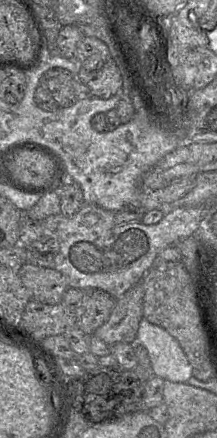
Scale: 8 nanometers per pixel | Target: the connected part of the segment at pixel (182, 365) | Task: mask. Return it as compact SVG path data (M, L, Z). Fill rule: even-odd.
M142 318L136 342L147 350L153 376L180 383L186 383L192 377L192 367L181 345L162 327Z

